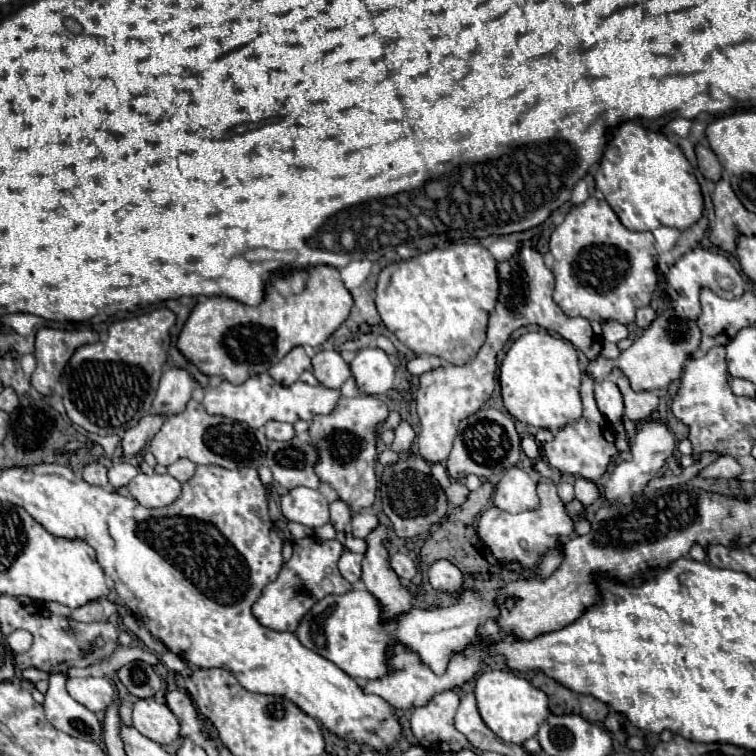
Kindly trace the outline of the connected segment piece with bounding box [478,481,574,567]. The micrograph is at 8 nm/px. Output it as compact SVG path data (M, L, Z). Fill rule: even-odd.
M552 481L538 483L538 497L540 505L536 509L522 511L518 515L506 513L494 505L482 513L478 521L478 537L488 545L488 549L500 563L520 561L524 567L532 567L538 561L540 553L544 553L548 547L554 547L558 541L572 535L574 521L566 515L564 503L556 493L556 485Z

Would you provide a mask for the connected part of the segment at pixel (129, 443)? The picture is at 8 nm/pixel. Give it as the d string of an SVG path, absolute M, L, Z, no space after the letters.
M150 413L150 415L142 417L136 427L128 429L126 435L124 435L124 439L122 439L124 455L126 457L138 455L146 447L146 443L156 435L156 431L162 427L164 419L166 417L162 413Z

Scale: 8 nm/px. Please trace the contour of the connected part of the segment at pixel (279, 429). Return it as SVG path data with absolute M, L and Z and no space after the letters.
M268 421L264 425L264 433L268 441L286 441L294 437L294 427L290 423L280 423L280 421Z

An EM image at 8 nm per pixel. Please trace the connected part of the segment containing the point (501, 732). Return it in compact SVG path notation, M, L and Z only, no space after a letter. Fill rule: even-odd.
M486 671L478 677L474 687L478 699L478 711L482 721L504 741L522 745L526 739L538 733L538 727L548 717L548 699L546 695L532 687L526 679L510 671Z

